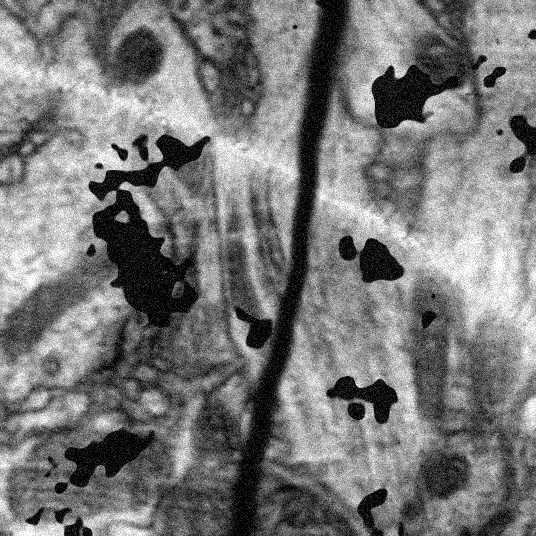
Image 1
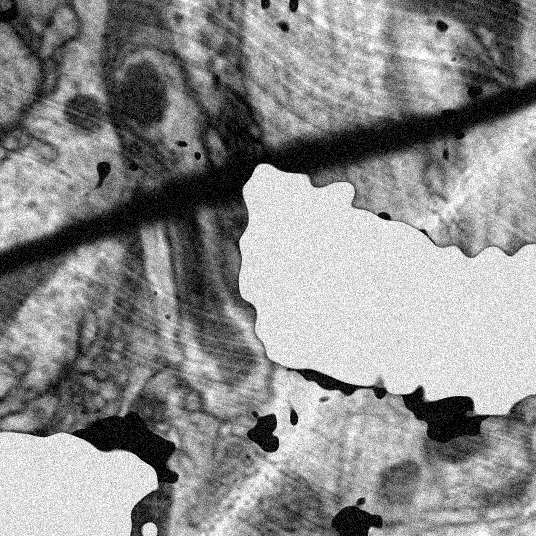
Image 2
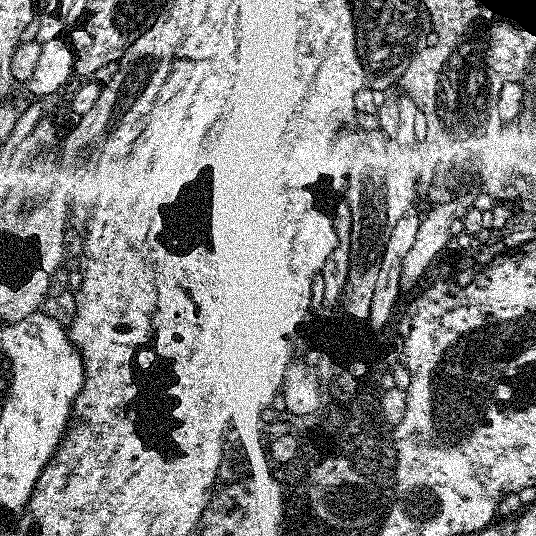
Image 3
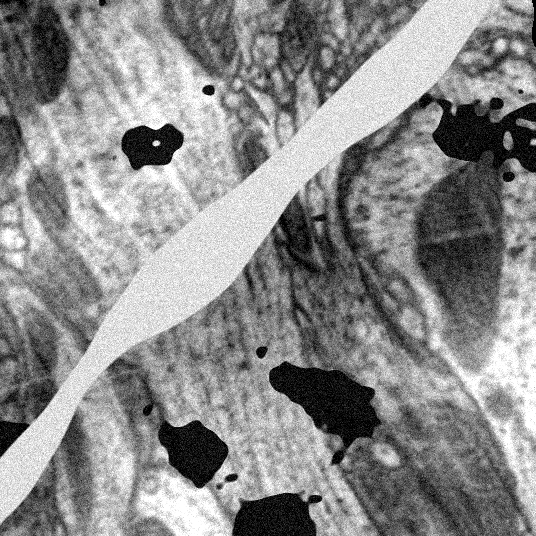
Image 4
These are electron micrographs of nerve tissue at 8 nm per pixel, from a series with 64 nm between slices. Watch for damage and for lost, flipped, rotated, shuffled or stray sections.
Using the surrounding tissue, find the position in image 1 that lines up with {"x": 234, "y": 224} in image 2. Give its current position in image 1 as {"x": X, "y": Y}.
{"x": 268, "y": 240}

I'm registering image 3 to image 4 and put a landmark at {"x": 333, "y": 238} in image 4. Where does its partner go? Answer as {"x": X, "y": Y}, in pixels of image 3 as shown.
{"x": 394, "y": 279}

